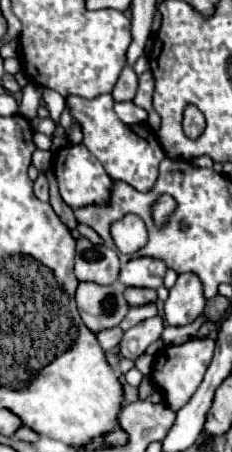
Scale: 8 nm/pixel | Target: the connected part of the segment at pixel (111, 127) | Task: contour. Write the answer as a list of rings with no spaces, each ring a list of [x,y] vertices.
[[[110,93],[100,95],[96,99],[84,99],[70,95],[66,97],[66,107],[70,109],[70,115],[74,121],[82,127],[84,145],[88,151],[102,163],[106,173],[116,179],[132,185],[136,191],[150,191],[158,177],[158,165],[166,157],[164,149],[160,149],[160,143],[156,141],[156,133],[148,123],[136,123],[136,125],[124,125],[114,111],[114,99]]]

